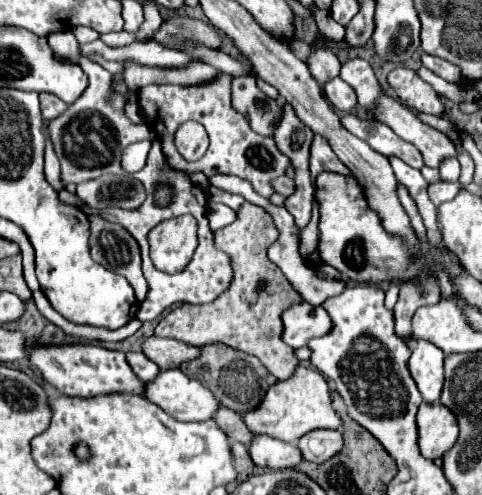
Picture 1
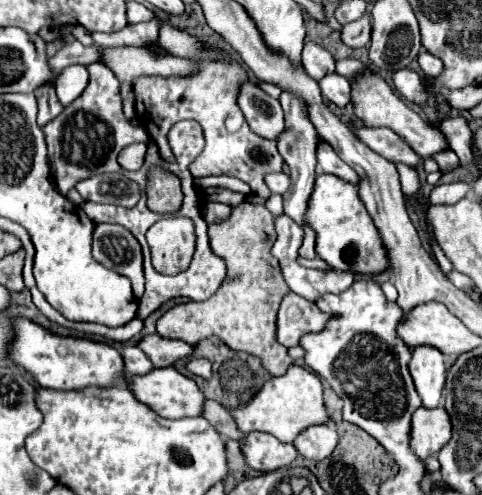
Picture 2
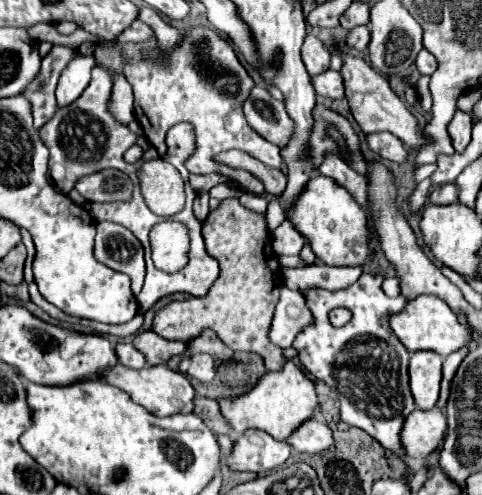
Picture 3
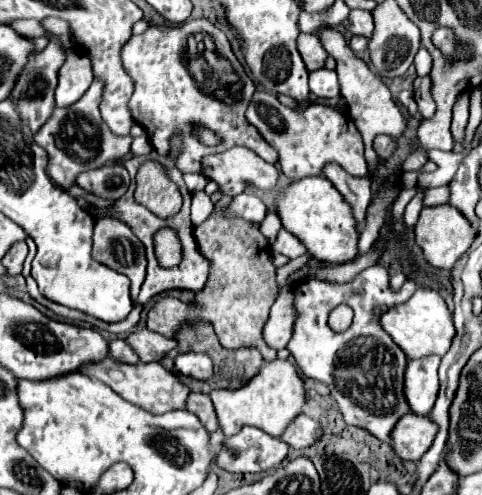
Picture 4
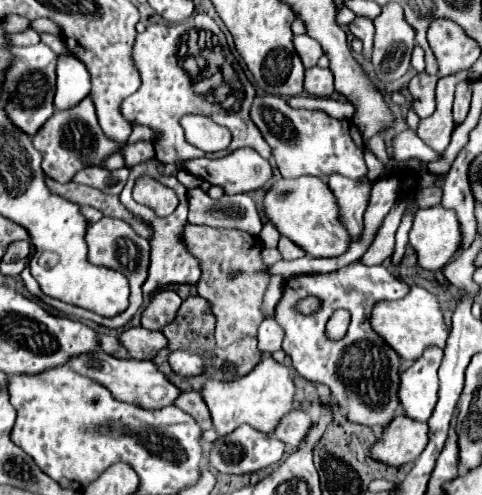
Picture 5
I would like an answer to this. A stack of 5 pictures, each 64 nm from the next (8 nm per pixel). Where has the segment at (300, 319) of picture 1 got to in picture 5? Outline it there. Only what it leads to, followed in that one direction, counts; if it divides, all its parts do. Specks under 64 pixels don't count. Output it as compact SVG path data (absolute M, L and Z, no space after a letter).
M268 318L260 324L258 328L258 350L262 354L272 354L276 350L280 350L280 344L282 344L282 332L280 332L280 326L276 324L274 318Z

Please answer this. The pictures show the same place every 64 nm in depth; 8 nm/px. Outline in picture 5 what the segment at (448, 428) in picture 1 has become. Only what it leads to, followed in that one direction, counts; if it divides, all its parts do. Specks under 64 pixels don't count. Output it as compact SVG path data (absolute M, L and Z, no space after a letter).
M396 414L388 426L384 426L378 440L370 446L372 460L386 466L400 468L414 462L428 442L428 426L416 420L408 420Z

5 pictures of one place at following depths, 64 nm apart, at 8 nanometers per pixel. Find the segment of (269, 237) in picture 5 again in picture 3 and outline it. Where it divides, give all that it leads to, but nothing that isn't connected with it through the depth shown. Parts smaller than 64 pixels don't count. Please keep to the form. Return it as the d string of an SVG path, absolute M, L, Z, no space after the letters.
M272 200L272 202L268 204L268 210L266 210L266 226L268 226L268 232L274 232L284 220L286 220L284 208L280 206L280 202Z

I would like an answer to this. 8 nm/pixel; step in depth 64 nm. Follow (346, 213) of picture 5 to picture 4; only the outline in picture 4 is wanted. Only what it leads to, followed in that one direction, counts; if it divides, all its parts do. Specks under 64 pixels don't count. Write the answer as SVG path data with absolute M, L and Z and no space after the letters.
M328 164L328 168L324 168L324 176L334 184L334 188L342 194L342 198L350 204L356 226L362 226L366 206L368 206L368 202L372 198L370 180L366 176L364 178L348 176L348 172L344 172L338 164Z

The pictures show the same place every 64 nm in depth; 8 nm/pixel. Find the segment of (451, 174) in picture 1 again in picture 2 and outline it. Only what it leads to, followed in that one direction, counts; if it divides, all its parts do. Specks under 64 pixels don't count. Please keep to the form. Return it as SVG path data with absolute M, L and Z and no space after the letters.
M448 148L448 150L444 150L444 152L440 152L440 154L434 154L432 156L434 160L436 160L436 164L440 166L440 170L442 172L448 172L452 166L456 166L458 164L458 156Z

